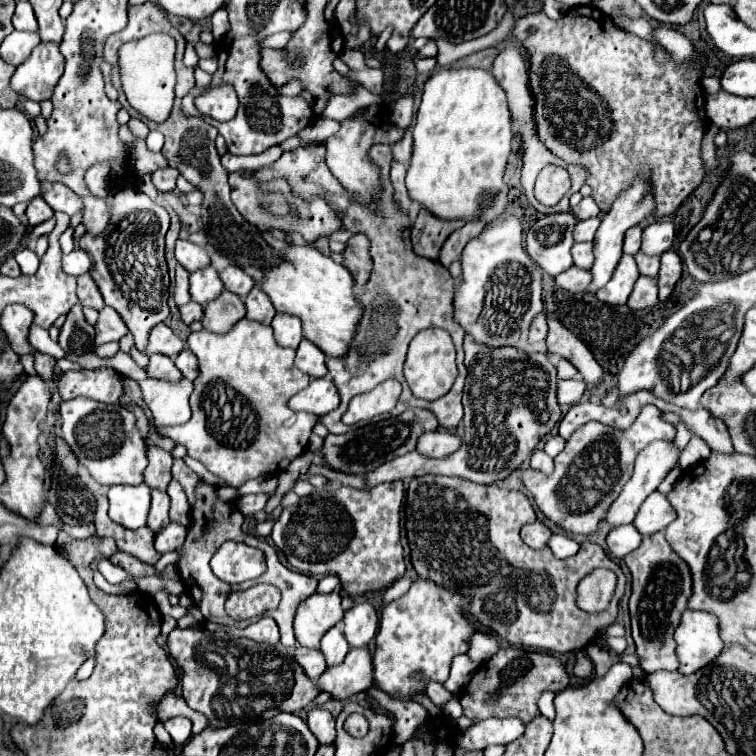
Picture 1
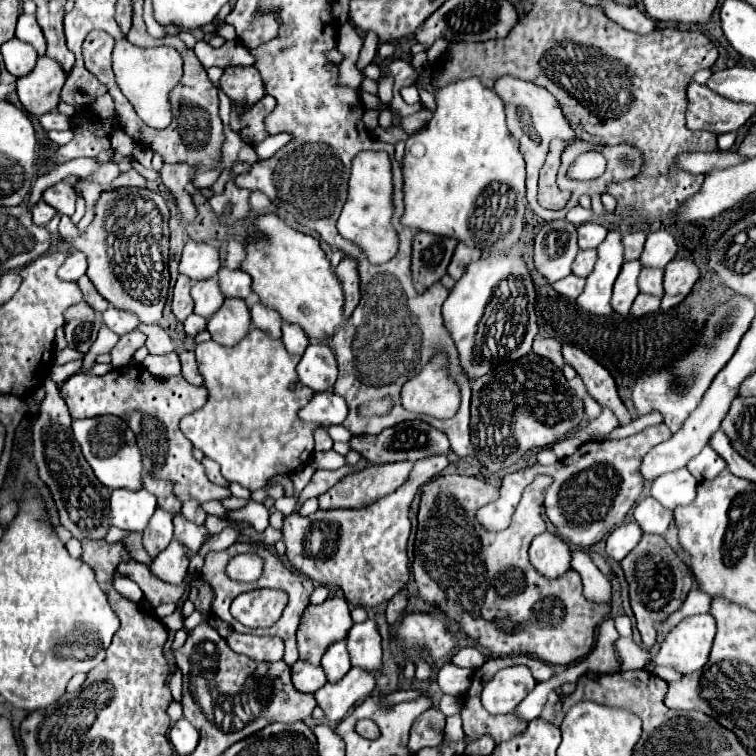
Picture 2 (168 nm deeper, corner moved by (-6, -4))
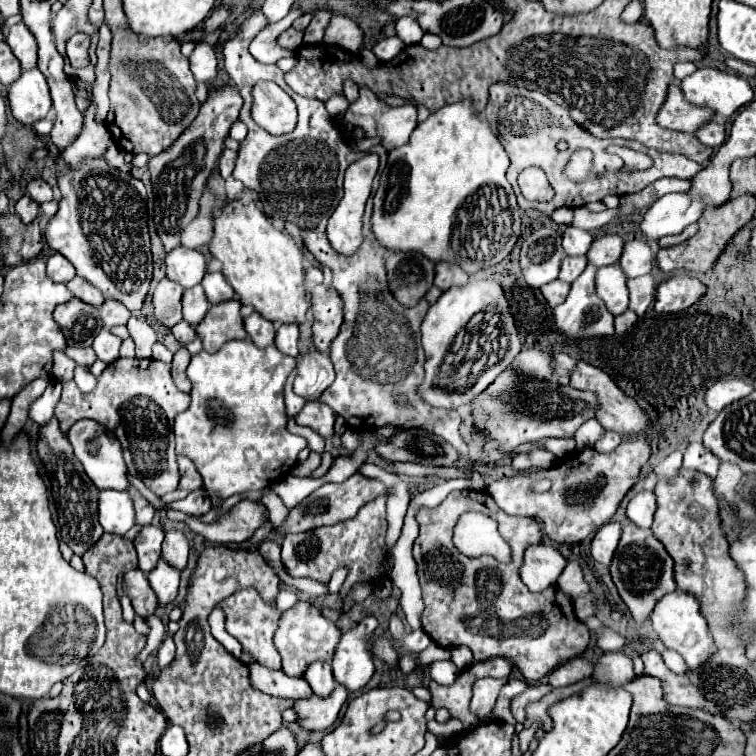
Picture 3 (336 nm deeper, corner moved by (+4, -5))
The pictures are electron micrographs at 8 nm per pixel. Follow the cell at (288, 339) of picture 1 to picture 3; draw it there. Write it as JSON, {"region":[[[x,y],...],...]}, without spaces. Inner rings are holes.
{"region":[[[281,324],[277,328],[277,336],[275,336],[275,346],[289,356],[297,356],[297,336],[299,336],[299,328],[297,324]]]}

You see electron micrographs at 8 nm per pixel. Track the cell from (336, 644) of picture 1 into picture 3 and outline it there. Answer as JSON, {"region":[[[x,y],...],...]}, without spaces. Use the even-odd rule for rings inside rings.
{"region":[[[317,660],[317,662],[309,664],[309,668],[305,670],[305,680],[309,682],[309,686],[313,688],[313,692],[317,696],[329,696],[333,692],[333,688],[335,688],[331,662]]]}

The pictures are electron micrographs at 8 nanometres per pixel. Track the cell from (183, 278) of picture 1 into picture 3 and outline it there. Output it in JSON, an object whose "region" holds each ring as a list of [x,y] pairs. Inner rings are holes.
{"region":[[[163,278],[153,294],[153,306],[155,306],[155,318],[163,322],[167,328],[175,326],[181,320],[181,284]]]}

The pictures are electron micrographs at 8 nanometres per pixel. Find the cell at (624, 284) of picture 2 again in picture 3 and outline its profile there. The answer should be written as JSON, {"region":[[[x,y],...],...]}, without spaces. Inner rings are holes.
{"region":[[[611,264],[597,270],[597,294],[605,302],[607,310],[617,316],[627,310],[629,306],[629,292],[627,292],[627,276],[621,272],[619,264]]]}

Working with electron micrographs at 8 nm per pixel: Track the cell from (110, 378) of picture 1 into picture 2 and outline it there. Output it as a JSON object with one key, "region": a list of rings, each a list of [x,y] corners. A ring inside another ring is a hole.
{"region":[[[125,365],[125,367],[113,369],[113,371],[109,371],[107,375],[101,375],[101,377],[93,377],[93,375],[85,375],[85,373],[75,373],[73,377],[69,377],[59,387],[59,391],[61,391],[61,397],[67,403],[73,419],[87,419],[87,417],[97,417],[97,415],[115,415],[115,417],[123,419],[125,423],[129,423],[129,427],[135,433],[135,439],[139,443],[139,449],[141,449],[145,473],[155,477],[155,479],[171,481],[173,483],[173,495],[179,501],[183,501],[183,503],[189,501],[189,499],[197,499],[197,501],[217,499],[217,501],[221,501],[221,499],[231,495],[231,491],[227,487],[219,487],[219,485],[215,485],[215,483],[211,483],[207,479],[203,465],[193,457],[191,441],[179,429],[181,417],[187,415],[189,411],[197,411],[207,401],[207,389],[205,387],[195,387],[195,385],[187,383],[181,375],[173,375],[173,377],[161,379],[161,377],[149,373],[143,365]]]}

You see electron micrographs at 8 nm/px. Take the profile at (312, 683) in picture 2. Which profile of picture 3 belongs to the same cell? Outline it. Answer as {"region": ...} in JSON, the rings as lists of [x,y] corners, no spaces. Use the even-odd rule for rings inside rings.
{"region":[[[251,664],[251,684],[253,688],[277,696],[277,698],[309,698],[313,694],[311,686],[303,676],[287,676],[283,670],[269,670],[261,664]]]}

